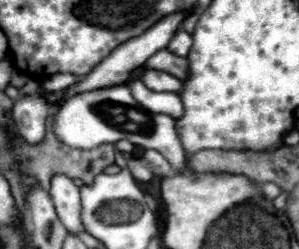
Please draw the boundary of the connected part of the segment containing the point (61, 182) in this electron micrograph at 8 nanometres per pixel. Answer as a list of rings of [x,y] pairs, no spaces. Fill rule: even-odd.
[[[55,174],[51,178],[51,200],[57,210],[59,220],[69,232],[81,232],[81,220],[79,220],[79,210],[81,210],[81,200],[79,200],[79,188],[73,184],[69,176]]]

